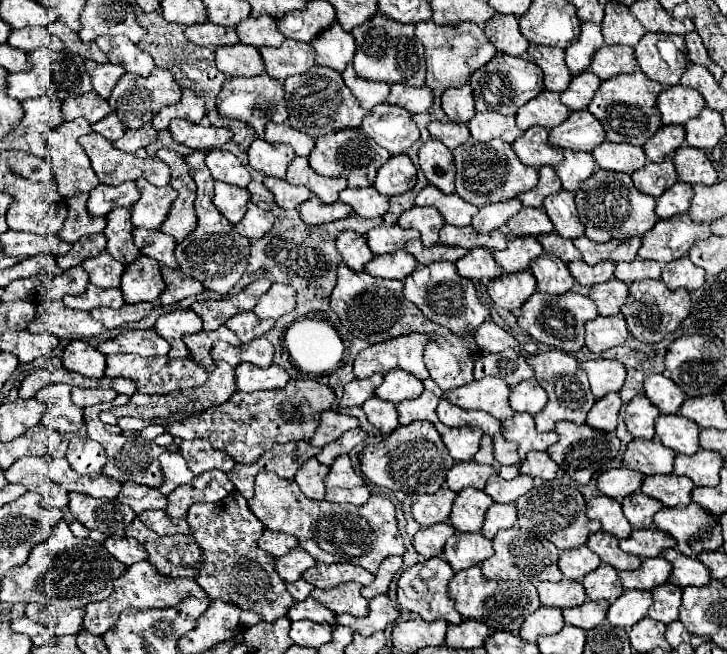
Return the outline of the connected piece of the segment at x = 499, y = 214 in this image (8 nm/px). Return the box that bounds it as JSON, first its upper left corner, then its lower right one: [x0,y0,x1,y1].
[472,197,520,233]

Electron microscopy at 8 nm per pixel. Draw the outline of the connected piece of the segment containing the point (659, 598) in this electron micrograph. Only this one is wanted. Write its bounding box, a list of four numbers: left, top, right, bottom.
[648,583,682,625]

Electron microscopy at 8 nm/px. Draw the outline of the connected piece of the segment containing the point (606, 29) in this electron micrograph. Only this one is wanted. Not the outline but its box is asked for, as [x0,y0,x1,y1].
[602,3,644,47]

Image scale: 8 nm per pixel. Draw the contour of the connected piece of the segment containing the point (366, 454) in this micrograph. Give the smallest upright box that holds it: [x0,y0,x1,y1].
[360,421,454,493]

